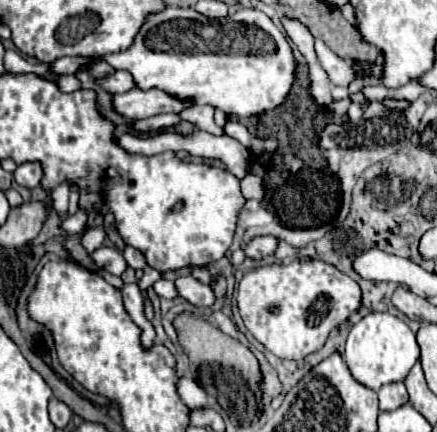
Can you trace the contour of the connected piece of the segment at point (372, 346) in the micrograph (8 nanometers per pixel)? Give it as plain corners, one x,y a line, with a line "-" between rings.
384,312
368,314
360,322
356,322
348,334
344,352
344,362
350,368
352,376
372,390
380,390
380,386
384,384
404,380
418,358
420,348
414,332
400,318

